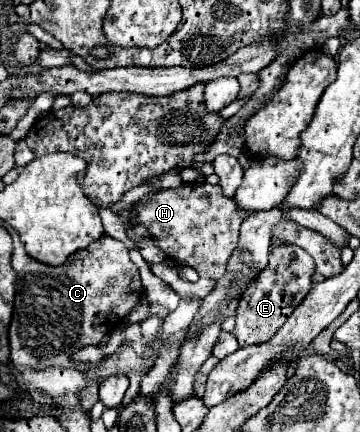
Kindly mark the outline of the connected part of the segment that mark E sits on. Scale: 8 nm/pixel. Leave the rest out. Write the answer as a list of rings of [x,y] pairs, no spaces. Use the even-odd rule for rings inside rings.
[[[288,243],[274,245],[264,273],[260,273],[256,285],[252,285],[252,289],[248,289],[248,293],[244,293],[244,297],[238,301],[236,327],[232,333],[236,335],[240,347],[268,341],[280,329],[280,325],[284,325],[294,307],[304,299],[304,293],[308,293],[312,287],[312,277],[314,261],[304,249]]]

